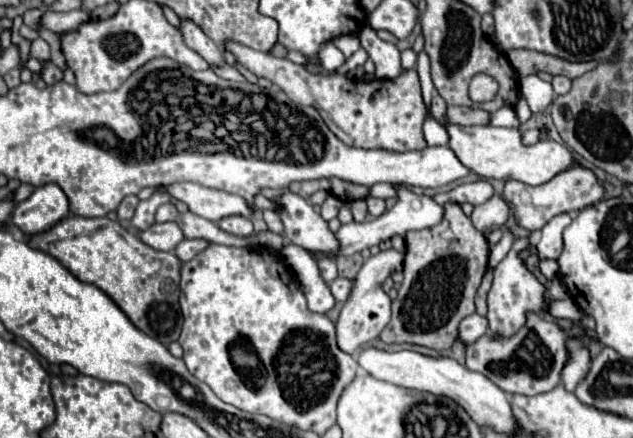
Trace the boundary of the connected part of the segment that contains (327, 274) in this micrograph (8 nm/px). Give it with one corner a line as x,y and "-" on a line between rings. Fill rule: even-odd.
321,259
317,265
319,265
319,271
321,271
321,277
327,283
331,283
337,277
337,267
335,267
335,261
333,259

